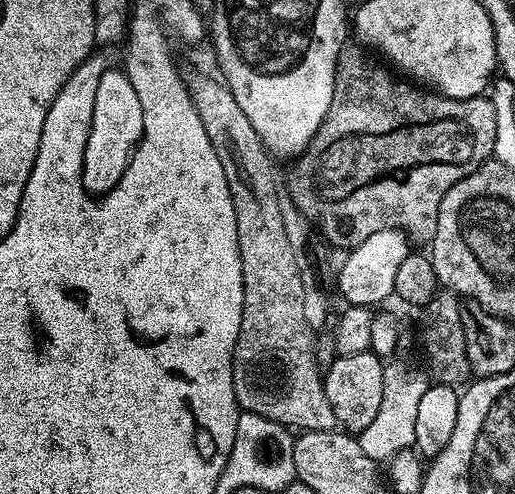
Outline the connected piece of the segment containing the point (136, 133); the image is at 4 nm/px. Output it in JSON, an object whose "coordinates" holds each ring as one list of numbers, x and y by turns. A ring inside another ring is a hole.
{"coordinates":[[107,69,101,75,93,98,92,125,86,140,90,143,90,151,86,151,86,171,90,171,86,183,90,183,90,187,106,187,110,179,118,179,118,171,122,171,122,162,125,162,125,150,143,135,143,110,133,80,119,71]]}

